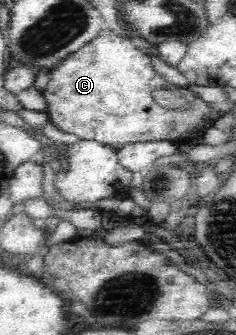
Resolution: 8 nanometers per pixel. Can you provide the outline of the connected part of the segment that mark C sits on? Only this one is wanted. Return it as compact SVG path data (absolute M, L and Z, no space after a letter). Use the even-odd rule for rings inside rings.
M104 26L91 41L85 43L77 51L65 55L61 61L57 61L50 68L50 80L47 87L43 89L43 95L47 102L46 114L50 122L60 131L74 133L81 141L95 140L109 147L119 149L125 143L137 143L155 140L186 140L196 136L191 129L198 125L202 130L207 125L207 105L197 94L193 94L188 88L174 86L167 82L163 76L153 68L153 56L141 51L131 37L117 35L110 28ZM165 89L181 95L189 107L187 109L166 109L155 102L153 93Z

